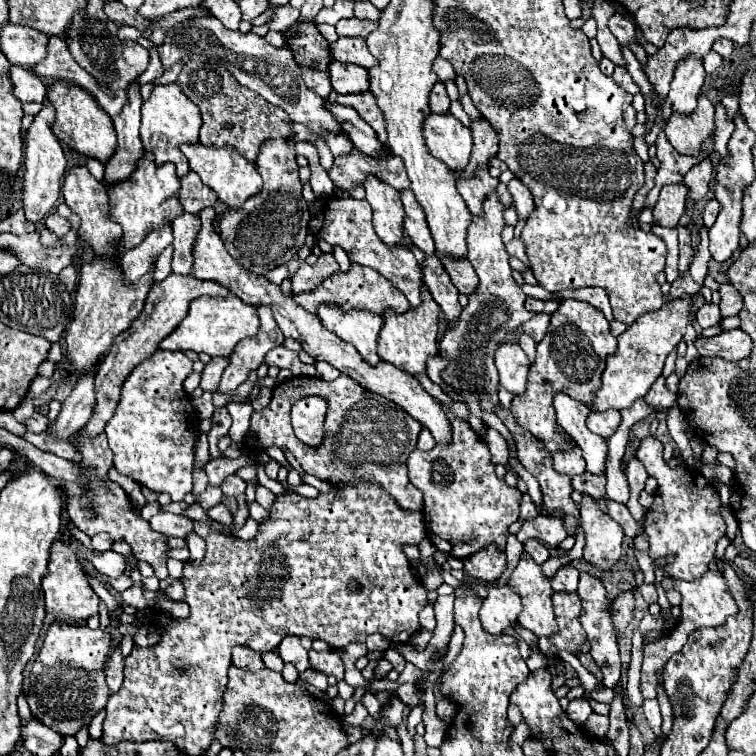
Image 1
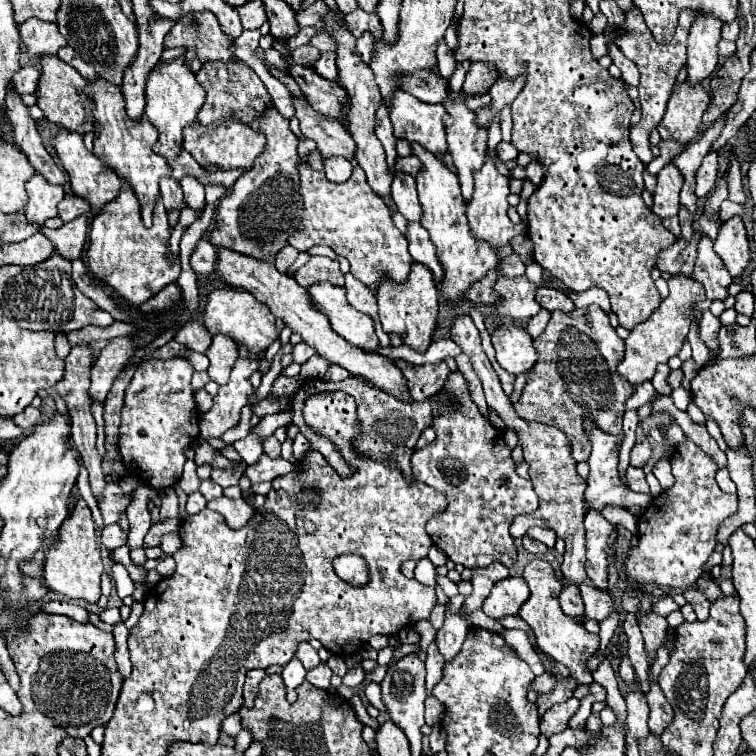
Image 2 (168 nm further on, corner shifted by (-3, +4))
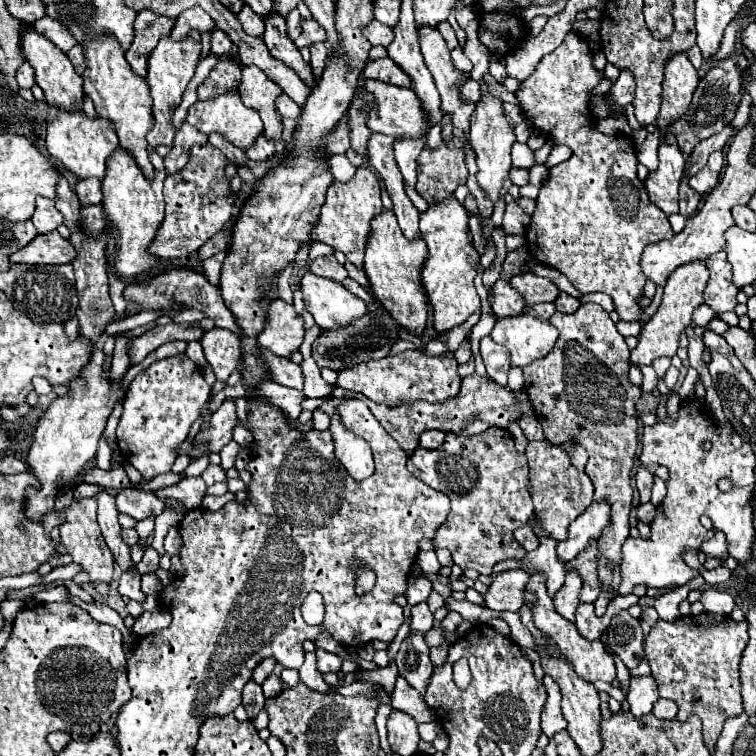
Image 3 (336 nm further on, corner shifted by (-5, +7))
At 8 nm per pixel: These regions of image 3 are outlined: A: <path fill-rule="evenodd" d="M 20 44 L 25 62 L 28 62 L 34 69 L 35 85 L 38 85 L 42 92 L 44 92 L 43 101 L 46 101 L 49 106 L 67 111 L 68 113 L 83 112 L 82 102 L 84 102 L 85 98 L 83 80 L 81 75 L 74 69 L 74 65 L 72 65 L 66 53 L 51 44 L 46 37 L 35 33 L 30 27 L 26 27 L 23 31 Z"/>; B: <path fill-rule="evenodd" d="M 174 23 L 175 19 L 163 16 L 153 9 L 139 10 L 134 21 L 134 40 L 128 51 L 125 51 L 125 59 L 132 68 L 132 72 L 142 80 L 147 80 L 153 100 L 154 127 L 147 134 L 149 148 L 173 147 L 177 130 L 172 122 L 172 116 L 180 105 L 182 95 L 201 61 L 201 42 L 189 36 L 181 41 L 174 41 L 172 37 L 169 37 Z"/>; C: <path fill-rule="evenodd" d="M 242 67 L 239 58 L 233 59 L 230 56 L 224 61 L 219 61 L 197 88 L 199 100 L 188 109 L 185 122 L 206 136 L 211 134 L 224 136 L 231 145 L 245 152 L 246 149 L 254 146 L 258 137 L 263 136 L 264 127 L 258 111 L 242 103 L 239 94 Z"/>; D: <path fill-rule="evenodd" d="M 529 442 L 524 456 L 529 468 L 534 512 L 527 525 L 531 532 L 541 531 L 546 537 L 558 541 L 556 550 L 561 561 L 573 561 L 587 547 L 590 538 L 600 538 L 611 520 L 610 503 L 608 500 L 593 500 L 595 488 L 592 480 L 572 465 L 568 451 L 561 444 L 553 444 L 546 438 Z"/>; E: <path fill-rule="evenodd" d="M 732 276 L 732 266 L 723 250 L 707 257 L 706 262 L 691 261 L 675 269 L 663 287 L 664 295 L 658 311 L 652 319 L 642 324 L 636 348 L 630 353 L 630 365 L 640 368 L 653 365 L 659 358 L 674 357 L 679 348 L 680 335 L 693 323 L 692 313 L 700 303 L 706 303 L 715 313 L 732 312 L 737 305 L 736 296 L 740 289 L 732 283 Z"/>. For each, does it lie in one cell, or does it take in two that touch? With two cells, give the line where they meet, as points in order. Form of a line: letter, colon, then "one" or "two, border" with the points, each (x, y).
A: one
B: two, border (168, 36), (164, 37), (147, 57), (147, 79)
C: two, border (238, 92), (224, 92), (207, 100), (199, 100)
D: two, border (592, 499), (568, 526), (566, 537), (558, 542)
E: two, border (706, 262), (708, 279), (703, 290), (703, 301)

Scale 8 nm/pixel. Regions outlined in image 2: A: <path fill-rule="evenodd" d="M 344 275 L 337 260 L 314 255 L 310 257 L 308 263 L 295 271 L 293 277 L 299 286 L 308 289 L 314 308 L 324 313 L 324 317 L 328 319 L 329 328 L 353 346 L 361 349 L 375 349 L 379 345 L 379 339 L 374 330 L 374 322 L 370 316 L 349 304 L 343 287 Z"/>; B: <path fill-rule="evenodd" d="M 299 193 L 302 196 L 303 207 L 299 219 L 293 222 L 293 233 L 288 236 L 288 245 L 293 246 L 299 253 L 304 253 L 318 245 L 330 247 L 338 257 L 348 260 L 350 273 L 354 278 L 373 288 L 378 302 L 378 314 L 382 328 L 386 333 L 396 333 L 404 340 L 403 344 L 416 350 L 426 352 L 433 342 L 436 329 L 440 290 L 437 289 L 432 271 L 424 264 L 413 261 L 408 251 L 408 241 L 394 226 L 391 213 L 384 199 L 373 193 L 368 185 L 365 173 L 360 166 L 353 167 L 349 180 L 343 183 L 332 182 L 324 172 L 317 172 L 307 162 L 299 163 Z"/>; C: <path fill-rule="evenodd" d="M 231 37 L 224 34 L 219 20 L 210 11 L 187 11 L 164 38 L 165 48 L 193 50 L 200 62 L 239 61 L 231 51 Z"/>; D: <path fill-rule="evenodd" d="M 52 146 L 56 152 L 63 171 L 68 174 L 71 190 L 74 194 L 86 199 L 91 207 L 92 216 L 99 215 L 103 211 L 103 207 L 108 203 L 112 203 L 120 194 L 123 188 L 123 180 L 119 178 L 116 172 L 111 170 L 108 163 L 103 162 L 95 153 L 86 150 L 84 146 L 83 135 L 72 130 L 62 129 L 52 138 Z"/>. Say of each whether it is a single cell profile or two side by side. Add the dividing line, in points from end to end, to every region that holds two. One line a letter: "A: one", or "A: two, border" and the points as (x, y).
A: two, border (342, 286), (329, 282), (316, 282), (312, 283), (308, 288)
B: two, border (413, 261), (405, 280), (396, 282), (391, 278), (383, 277), (374, 288)
C: one
D: one

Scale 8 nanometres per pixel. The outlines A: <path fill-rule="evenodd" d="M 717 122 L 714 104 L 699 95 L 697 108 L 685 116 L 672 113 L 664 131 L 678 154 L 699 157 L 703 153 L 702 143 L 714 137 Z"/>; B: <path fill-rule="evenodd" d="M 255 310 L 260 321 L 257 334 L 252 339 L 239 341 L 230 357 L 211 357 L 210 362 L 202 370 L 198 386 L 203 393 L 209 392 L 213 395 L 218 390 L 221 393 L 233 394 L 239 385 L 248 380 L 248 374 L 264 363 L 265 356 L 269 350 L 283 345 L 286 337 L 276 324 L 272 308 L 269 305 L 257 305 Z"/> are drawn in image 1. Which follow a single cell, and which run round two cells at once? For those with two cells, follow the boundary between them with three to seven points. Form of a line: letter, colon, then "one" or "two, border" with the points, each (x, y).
A: one
B: two, border (228, 357), (228, 363), (222, 371), (221, 379), (217, 385), (218, 389)

